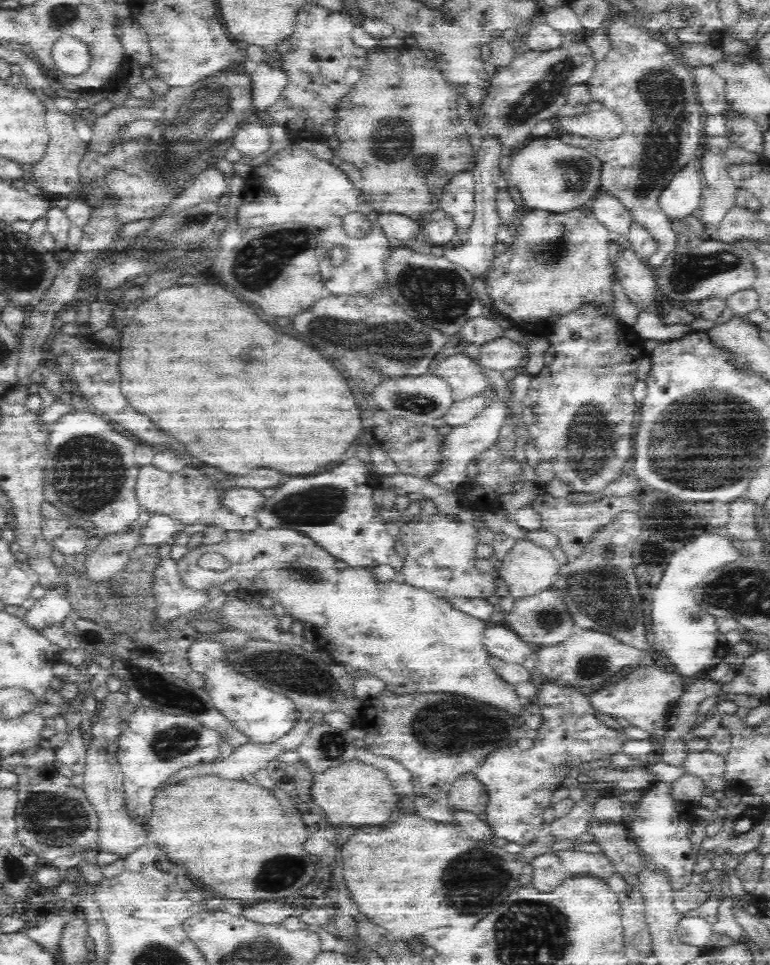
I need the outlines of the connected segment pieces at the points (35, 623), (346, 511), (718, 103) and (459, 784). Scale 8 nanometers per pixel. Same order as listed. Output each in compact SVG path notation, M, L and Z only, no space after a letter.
M66 590L48 592L40 602L36 602L22 618L24 626L38 632L40 636L54 626L62 626L66 616L70 616L72 606L66 600Z
M352 456L352 458L344 460L342 464L330 468L328 472L308 476L308 478L288 478L282 486L278 486L274 496L262 504L260 512L256 514L258 516L256 520L260 524L258 528L264 528L264 530L290 528L296 532L304 532L316 544L322 544L322 548L326 548L326 552L330 552L330 556L334 556L334 560L338 560L338 564L348 566L348 568L390 566L396 572L396 578L402 582L404 560L396 554L396 540L392 536L388 536L386 522L374 504L374 492L378 488L382 488L382 478L372 476L372 472L368 470L368 466L364 464L362 458Z
M712 66L694 68L698 100L708 116L718 116L726 108L726 82L714 74Z
M464 772L452 784L450 796L446 800L450 800L450 804L454 808L460 808L460 810L466 810L466 812L470 812L474 816L480 816L488 808L490 794L488 794L486 786L480 782L478 774Z

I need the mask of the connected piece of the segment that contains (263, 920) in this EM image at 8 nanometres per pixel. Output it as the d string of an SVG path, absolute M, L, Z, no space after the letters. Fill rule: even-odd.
M256 902L242 906L242 914L258 924L282 924L286 918L300 916L302 912L306 912L306 908L292 908L280 902Z

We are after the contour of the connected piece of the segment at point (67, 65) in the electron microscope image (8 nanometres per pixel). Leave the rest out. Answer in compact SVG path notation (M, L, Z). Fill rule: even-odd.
M62 36L54 44L52 58L56 68L68 76L84 74L92 62L90 48L86 48L84 44L80 44L76 38L70 38L70 36Z

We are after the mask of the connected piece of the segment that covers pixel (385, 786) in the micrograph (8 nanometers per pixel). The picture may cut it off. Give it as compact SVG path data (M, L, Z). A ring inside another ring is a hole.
M358 758L352 762L340 762L338 766L330 766L328 770L314 774L310 796L312 804L326 812L326 818L332 826L380 826L396 808L396 796L386 774L372 764L360 762Z

